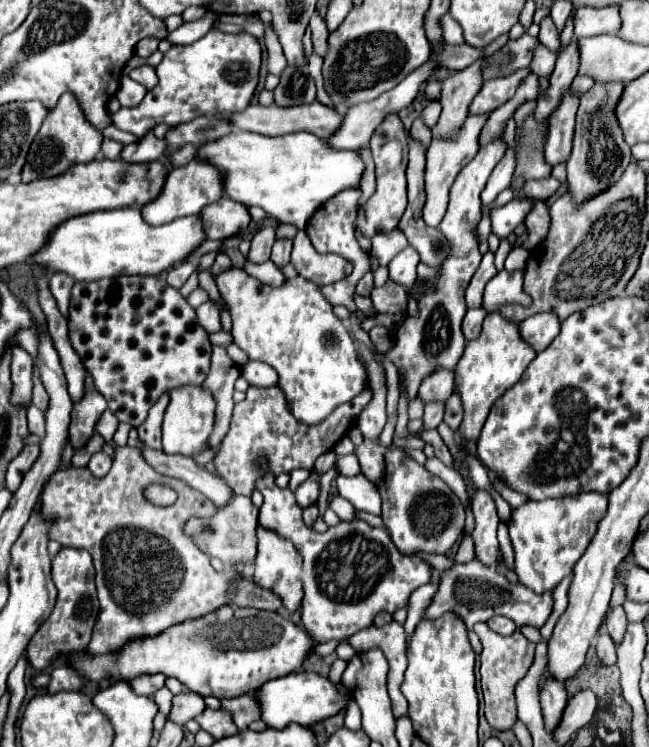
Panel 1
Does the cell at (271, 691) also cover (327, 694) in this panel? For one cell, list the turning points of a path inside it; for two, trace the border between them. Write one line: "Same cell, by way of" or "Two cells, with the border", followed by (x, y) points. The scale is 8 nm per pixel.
Same cell, by way of (322, 695)

